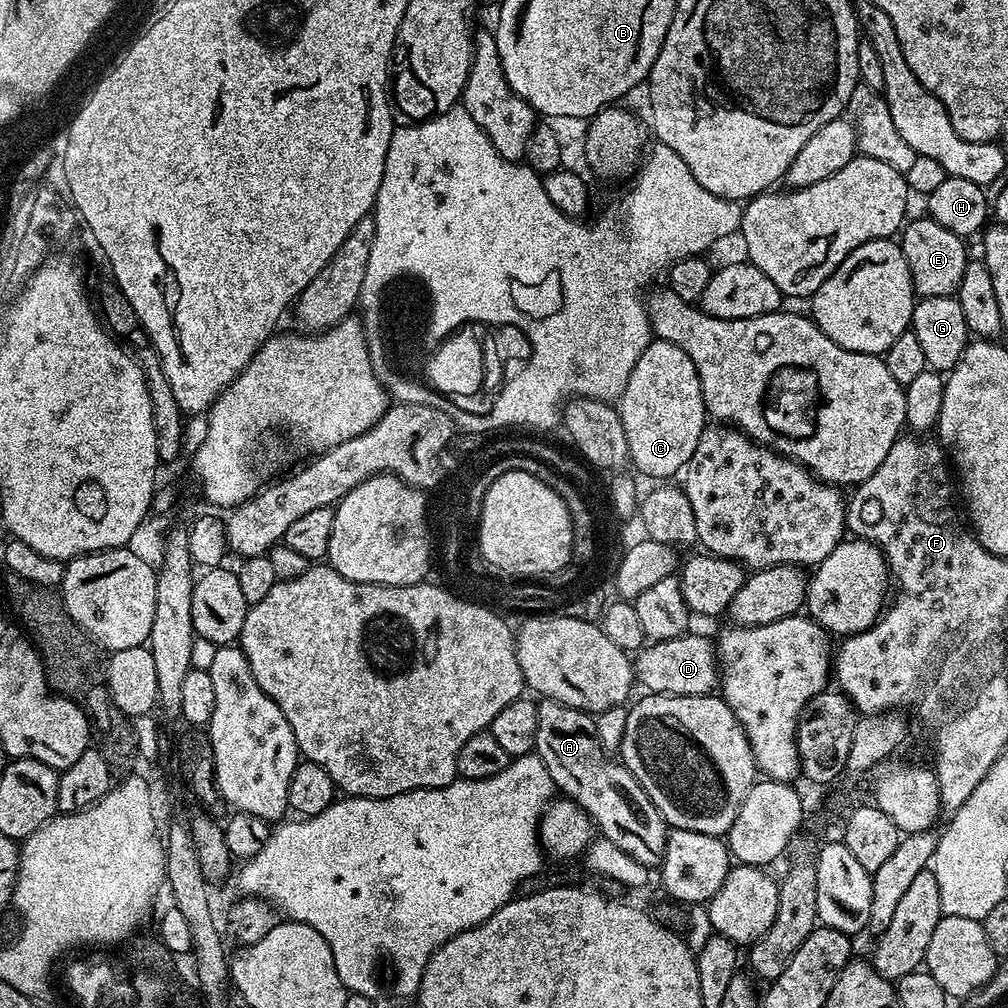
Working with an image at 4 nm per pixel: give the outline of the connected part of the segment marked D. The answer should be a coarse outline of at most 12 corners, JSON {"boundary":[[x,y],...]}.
{"boundary":[[711,639],[657,640],[634,656],[648,694],[706,696],[717,687]]}

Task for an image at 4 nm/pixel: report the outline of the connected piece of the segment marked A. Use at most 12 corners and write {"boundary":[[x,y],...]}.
{"boundary":[[541,699],[534,752],[650,870],[670,826],[580,708]]}

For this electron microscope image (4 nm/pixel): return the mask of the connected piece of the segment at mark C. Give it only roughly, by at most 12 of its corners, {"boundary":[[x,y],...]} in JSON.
{"boundary":[[656,338],[616,406],[629,461],[687,467],[708,424],[690,356]]}

